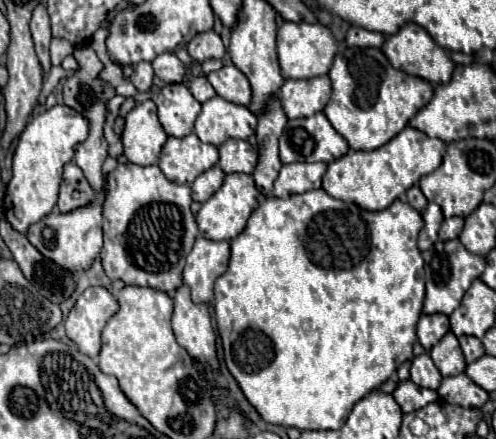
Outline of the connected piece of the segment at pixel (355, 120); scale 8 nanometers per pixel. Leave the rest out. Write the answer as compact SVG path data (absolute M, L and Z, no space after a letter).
M341 49L329 77L333 83L333 95L325 107L325 115L347 139L349 147L361 151L373 151L391 141L433 97L433 85L429 81L393 69L381 49Z

